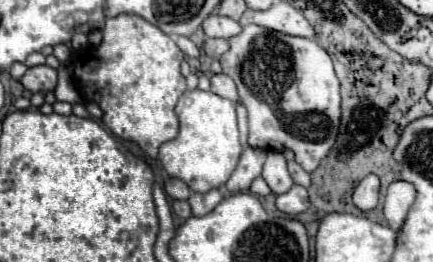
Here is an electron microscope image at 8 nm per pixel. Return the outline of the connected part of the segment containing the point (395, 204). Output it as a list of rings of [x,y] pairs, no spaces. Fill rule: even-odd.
[[[396,178],[388,186],[386,202],[384,202],[384,218],[386,218],[386,222],[388,222],[390,228],[398,230],[404,224],[406,214],[408,214],[410,206],[414,204],[414,200],[416,200],[416,188],[414,188],[414,184]]]

